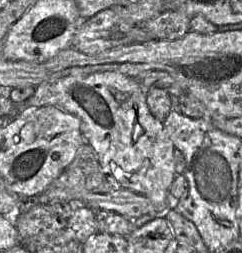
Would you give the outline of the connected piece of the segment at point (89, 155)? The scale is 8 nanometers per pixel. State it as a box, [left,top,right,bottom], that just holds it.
[39,141,168,220]

